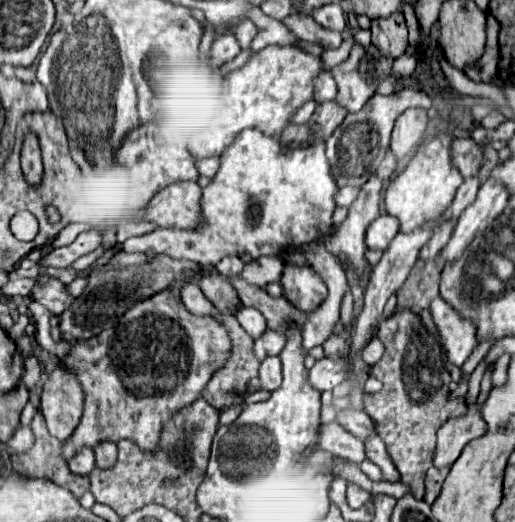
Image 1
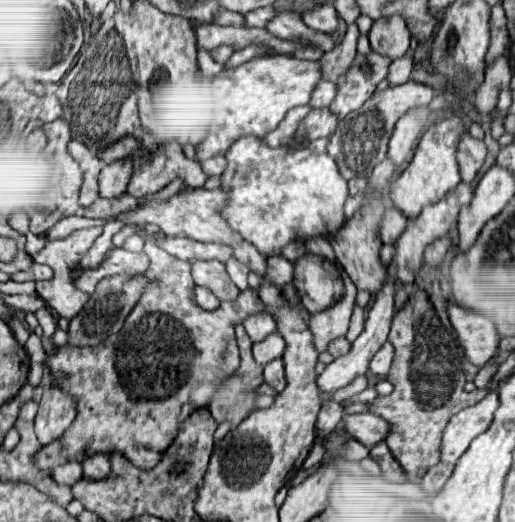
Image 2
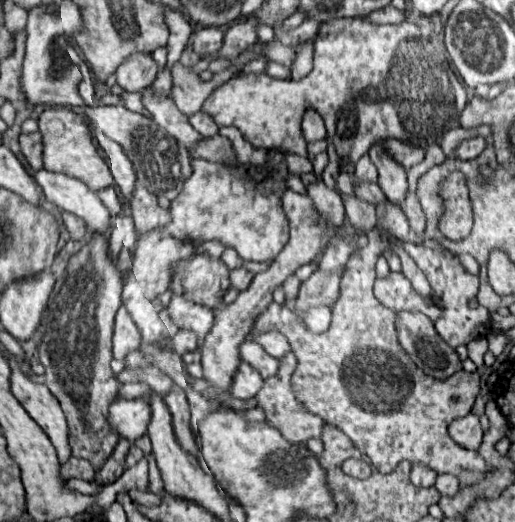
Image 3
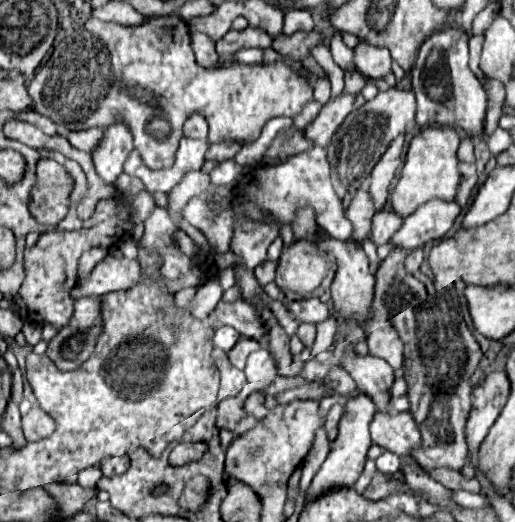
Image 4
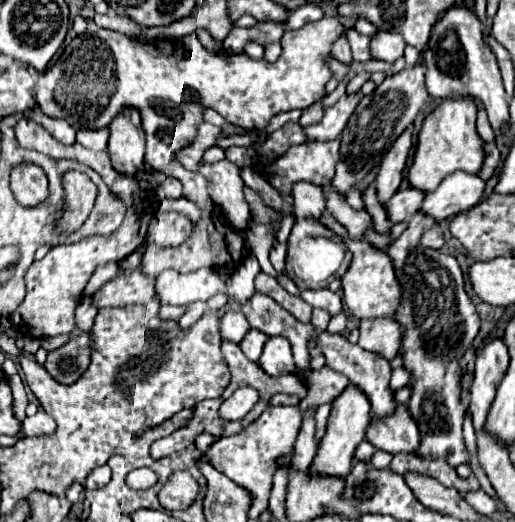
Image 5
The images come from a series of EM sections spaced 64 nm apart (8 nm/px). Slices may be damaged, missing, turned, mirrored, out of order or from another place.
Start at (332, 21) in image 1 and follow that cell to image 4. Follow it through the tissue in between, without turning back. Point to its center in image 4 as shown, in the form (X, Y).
(295, 20)

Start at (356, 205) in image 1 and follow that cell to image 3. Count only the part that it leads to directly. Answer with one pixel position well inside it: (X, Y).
(154, 255)

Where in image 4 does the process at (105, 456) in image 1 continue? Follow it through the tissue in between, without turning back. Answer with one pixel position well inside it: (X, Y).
(118, 464)

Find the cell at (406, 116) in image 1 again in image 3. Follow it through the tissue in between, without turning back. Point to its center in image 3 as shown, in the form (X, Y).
(119, 168)

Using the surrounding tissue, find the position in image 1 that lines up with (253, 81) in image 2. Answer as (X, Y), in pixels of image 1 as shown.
(263, 74)

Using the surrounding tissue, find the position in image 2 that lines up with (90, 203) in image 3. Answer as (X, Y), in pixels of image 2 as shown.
(418, 228)

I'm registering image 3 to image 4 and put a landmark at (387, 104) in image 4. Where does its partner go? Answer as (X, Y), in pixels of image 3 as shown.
(120, 116)

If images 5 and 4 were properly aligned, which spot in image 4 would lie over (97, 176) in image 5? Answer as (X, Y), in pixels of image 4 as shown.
(81, 170)

